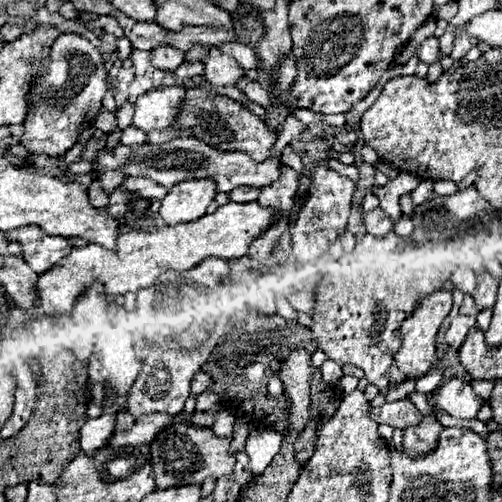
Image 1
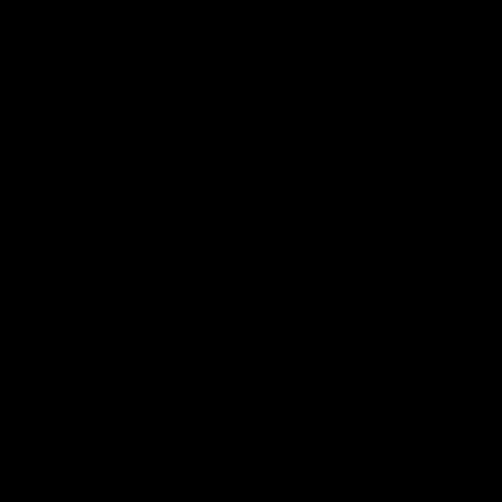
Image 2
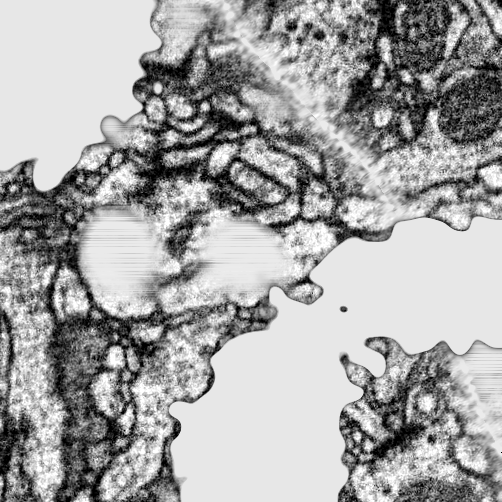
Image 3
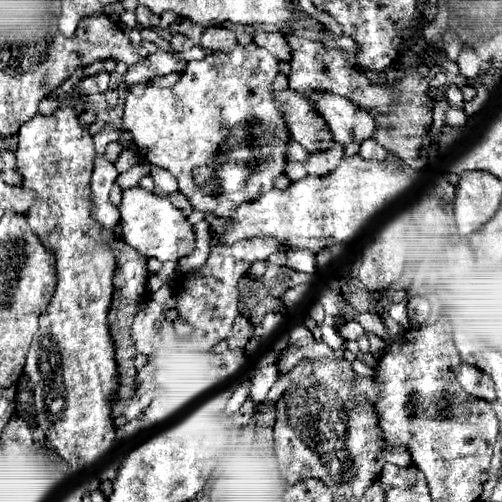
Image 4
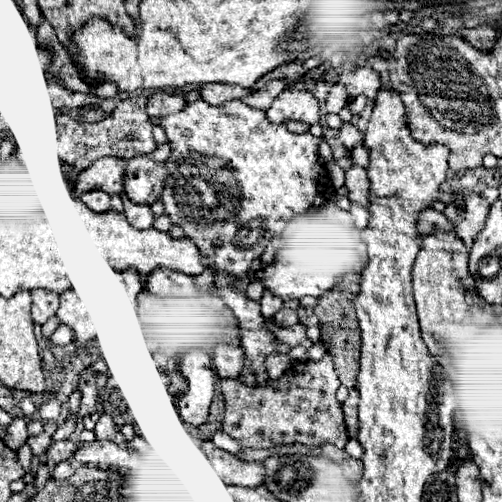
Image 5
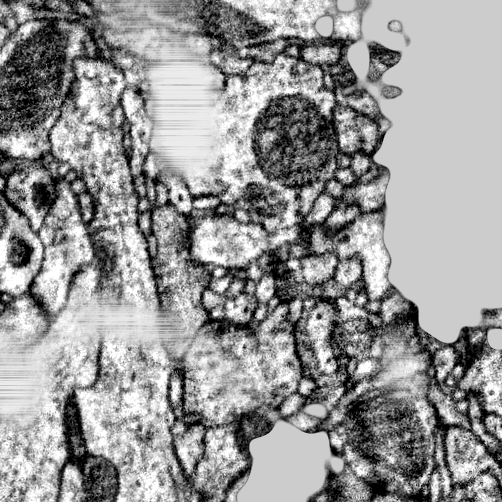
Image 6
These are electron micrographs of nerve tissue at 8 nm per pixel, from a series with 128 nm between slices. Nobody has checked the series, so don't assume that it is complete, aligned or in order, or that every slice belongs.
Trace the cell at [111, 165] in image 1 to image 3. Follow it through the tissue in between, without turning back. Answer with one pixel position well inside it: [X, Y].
[287, 214]

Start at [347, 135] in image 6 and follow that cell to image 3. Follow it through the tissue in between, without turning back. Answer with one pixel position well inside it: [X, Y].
[268, 191]

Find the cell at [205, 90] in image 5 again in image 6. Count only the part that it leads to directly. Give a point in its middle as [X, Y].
[268, 52]

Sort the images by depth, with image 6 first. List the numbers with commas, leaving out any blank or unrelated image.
6, 5, 4, 3, 1

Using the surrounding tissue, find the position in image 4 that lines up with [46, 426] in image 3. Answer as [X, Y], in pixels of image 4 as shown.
[70, 361]

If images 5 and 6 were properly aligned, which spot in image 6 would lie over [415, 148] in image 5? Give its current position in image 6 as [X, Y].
[75, 130]

